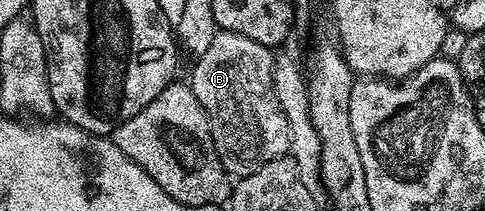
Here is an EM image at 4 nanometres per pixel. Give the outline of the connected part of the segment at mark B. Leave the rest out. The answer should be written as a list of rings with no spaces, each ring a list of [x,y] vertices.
[[[220,30],[209,49],[194,63],[189,85],[197,101],[201,101],[201,109],[205,109],[213,145],[228,176],[252,175],[261,165],[282,159],[290,152],[291,126],[285,113],[281,113],[273,87],[275,55],[272,48],[249,41],[249,37],[241,37],[241,33]]]

